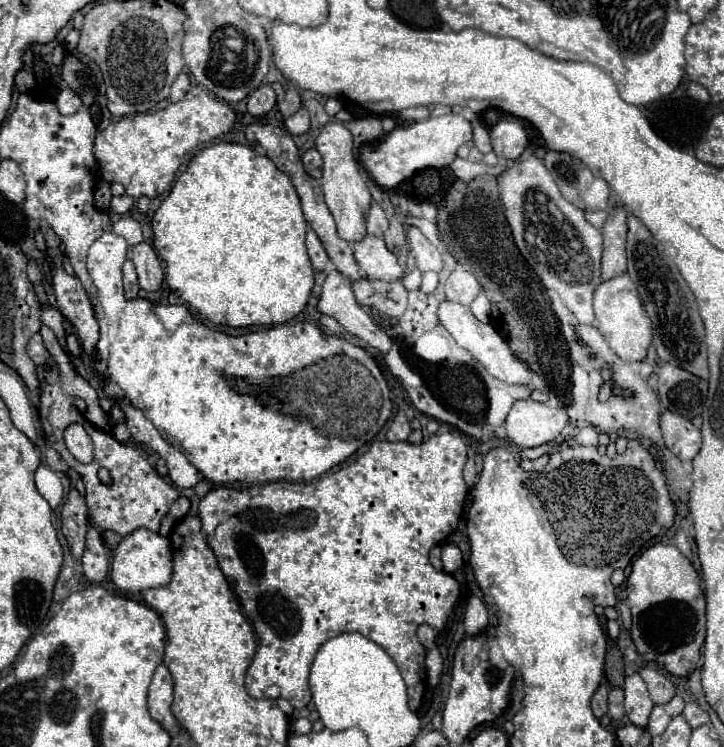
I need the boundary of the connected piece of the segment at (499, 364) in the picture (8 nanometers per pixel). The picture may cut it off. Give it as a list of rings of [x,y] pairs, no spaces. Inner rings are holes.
[[[444,299],[438,307],[438,319],[440,323],[448,329],[448,333],[456,339],[456,343],[464,349],[468,349],[496,379],[504,381],[504,383],[530,383],[530,369],[526,363],[518,361],[512,351],[508,349],[508,343],[494,331],[492,325],[480,323],[472,311],[466,305],[460,305],[456,301],[448,301]]]

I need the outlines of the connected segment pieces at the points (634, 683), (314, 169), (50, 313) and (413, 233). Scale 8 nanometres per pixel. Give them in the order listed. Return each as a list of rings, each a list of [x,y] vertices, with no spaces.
[[[632,675],[632,677],[626,677],[626,683],[624,683],[624,693],[626,693],[626,699],[624,699],[624,709],[626,709],[626,715],[628,719],[646,729],[648,721],[650,721],[650,713],[654,709],[654,703],[650,701],[650,695],[648,695],[648,689],[642,681],[640,675]]]
[[[308,149],[302,155],[302,163],[310,177],[314,177],[314,179],[322,177],[322,157],[320,157],[320,153],[316,153],[316,149]]]
[[[44,305],[44,307],[42,307],[42,323],[48,325],[48,327],[54,331],[56,339],[60,341],[60,344],[62,344],[61,346],[64,347],[64,351],[68,353],[66,347],[66,332],[64,330],[64,325],[62,325],[62,315],[60,315],[60,311],[54,309],[54,307]]]
[[[414,227],[410,229],[408,241],[410,241],[412,255],[416,259],[416,267],[420,271],[440,271],[442,269],[442,257],[438,249],[418,229]]]

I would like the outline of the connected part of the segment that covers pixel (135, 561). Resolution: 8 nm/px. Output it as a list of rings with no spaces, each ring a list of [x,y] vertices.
[[[136,529],[130,535],[126,535],[120,545],[114,551],[114,561],[112,561],[112,583],[130,593],[138,593],[144,589],[152,587],[162,587],[170,581],[172,575],[172,549],[170,541],[150,529]]]

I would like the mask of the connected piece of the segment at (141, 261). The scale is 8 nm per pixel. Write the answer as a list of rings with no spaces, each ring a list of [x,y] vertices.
[[[138,245],[132,249],[132,261],[136,265],[140,287],[144,291],[158,291],[164,281],[164,267],[156,251],[148,245]]]

